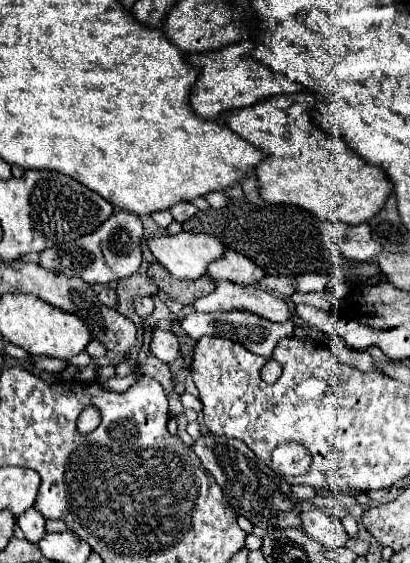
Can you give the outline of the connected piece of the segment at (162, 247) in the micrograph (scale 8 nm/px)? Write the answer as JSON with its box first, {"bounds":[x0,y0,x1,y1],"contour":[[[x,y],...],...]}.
{"bounds":[147,231,227,279],"contour":[[[187,231],[153,237],[147,245],[157,263],[161,263],[175,279],[199,279],[207,273],[209,263],[227,253],[227,247],[219,237]]]}

